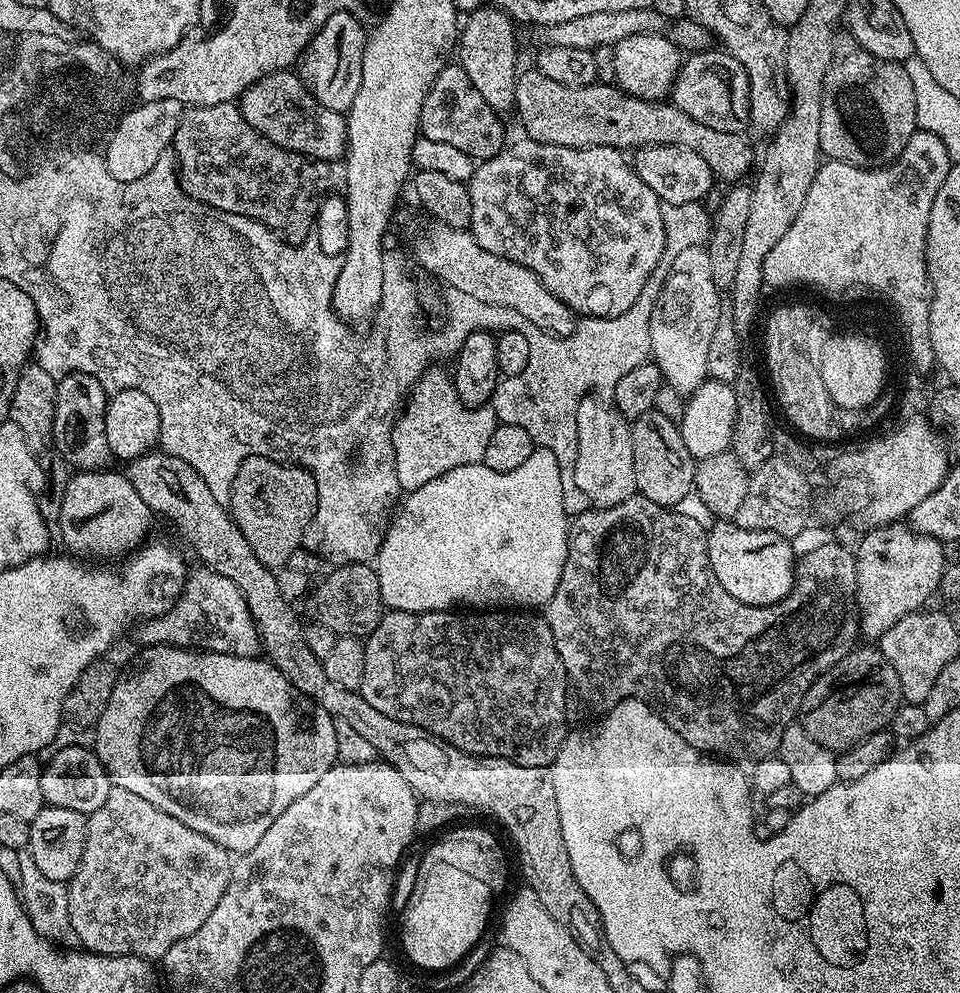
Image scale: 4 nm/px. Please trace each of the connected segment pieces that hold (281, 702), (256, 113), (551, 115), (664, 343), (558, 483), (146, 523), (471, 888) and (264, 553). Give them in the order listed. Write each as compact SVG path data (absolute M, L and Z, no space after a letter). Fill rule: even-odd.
M148 646L144 653L129 666L121 671L116 678L114 694L110 694L110 702L106 702L106 710L102 710L102 718L94 725L96 742L94 751L99 760L104 763L113 785L122 790L130 790L130 794L138 794L138 798L146 798L146 802L154 802L158 810L166 810L178 822L190 826L190 830L198 830L198 834L206 834L218 846L222 846L233 854L243 854L254 846L266 830L274 823L274 818L294 802L294 798L302 798L326 770L337 764L336 751L336 720L326 710L322 710L313 700L307 698L296 700L291 692L293 681L285 673L278 671L275 663L254 656L231 656L221 652L207 650L189 650L175 646Z
M295 71L272 72L254 82L238 98L238 107L242 118L246 118L258 134L286 150L329 162L343 161L344 153L348 151L345 113L335 112L318 103Z
M539 70L521 71L516 77L515 115L520 115L523 135L550 146L571 148L597 148L610 146L621 150L635 150L645 146L678 146L694 150L706 158L713 177L725 180L725 185L736 186L748 171L754 168L752 148L740 132L713 130L690 118L686 110L678 110L671 102L646 100L632 96L613 84L587 84L581 88L562 86L553 82ZM752 168L752 169L751 169Z
M704 244L686 246L686 250L675 253L672 259L672 272L667 273L662 284L662 296L672 300L672 308L657 311L650 318L651 359L660 367L661 377L674 390L691 394L709 379L706 370L706 353L714 326L720 317L722 292L714 286L710 276L710 254Z
M533 447L530 458L526 458L526 462L518 466L518 470L509 472L490 470L483 462L470 466L458 466L458 470L446 470L442 478L434 478L434 482L426 482L426 486L407 493L406 499L391 517L384 533L380 553L376 555L374 561L380 597L385 609L394 612L443 612L455 609L457 606L467 606L472 610L536 610L536 607L539 609L547 605L562 578L562 566L566 562L569 535L570 517L564 510L562 474L558 470L558 458L554 458L550 450Z
M101 470L99 472L76 472L69 475L66 494L62 498L60 507L60 536L69 553L85 552L88 556L117 556L123 557L141 547L149 539L148 531L152 528L154 513L148 509L146 502L142 502L138 490L130 486L127 475L123 471Z
M436 868L436 872L432 872L432 876L428 876L427 882L424 884L424 888L420 888L420 900L416 900L416 905L412 906L412 912L402 912L402 922L404 925L400 928L400 940L404 943L404 952L417 964L420 968L429 968L429 973L442 972L445 969L455 968L457 964L463 959L472 947L479 943L482 937L485 935L484 927L488 924L488 915L492 912L492 899L494 899L494 893L488 890L484 884L476 883L476 880L472 880L471 876L464 876L464 872L456 872L456 868Z
M247 456L237 467L230 499L232 499L231 518L238 526L238 530L242 530L246 542L250 542L258 562L262 562L267 568L279 570L291 561L288 559L296 551L301 551L306 530L316 517L318 486L309 472L301 468L299 464L271 460L265 456Z

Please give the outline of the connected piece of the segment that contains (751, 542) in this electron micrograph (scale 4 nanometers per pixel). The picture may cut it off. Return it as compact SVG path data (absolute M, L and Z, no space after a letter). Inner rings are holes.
M720 518L708 529L708 553L714 578L722 582L726 594L750 606L776 604L790 594L796 580L798 556L791 550L789 537L762 530L746 531L728 518Z

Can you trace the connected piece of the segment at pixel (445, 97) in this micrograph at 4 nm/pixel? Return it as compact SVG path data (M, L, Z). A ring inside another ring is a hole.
M449 63L434 78L426 98L422 102L420 136L434 142L450 142L462 154L479 162L497 156L505 147L504 124L497 112L486 104L482 94L474 90L466 70L459 63Z

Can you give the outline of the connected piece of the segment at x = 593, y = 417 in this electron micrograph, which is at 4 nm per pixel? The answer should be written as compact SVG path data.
M589 394L578 406L578 462L574 466L574 482L588 495L593 508L618 506L627 496L637 495L634 478L634 446L632 425L611 403L603 404Z

